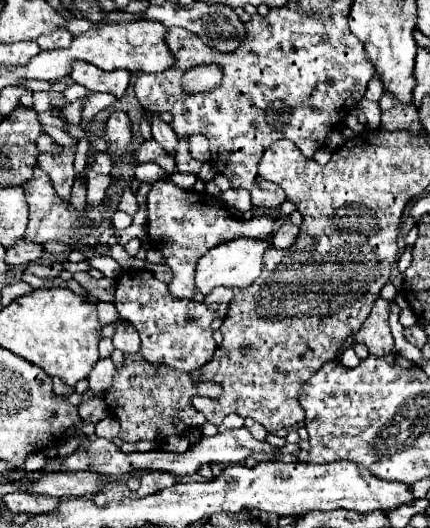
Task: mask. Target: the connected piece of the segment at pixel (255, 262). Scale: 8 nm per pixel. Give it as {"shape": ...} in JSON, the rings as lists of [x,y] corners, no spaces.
{"shape":[[[236,239],[236,241],[226,241],[224,245],[216,245],[210,249],[206,255],[200,257],[196,265],[196,289],[204,295],[208,295],[214,287],[248,287],[256,281],[256,277],[262,271],[262,255],[266,251],[268,243],[260,239]]]}

